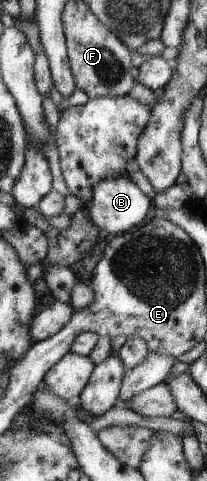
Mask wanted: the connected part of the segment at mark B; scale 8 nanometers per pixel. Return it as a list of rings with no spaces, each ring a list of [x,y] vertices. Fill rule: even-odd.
[[[125,173],[124,175],[116,175],[98,181],[94,185],[92,197],[85,211],[92,225],[109,235],[117,235],[143,224],[144,216],[148,214],[148,208],[151,207],[152,201],[142,194],[134,181]]]

